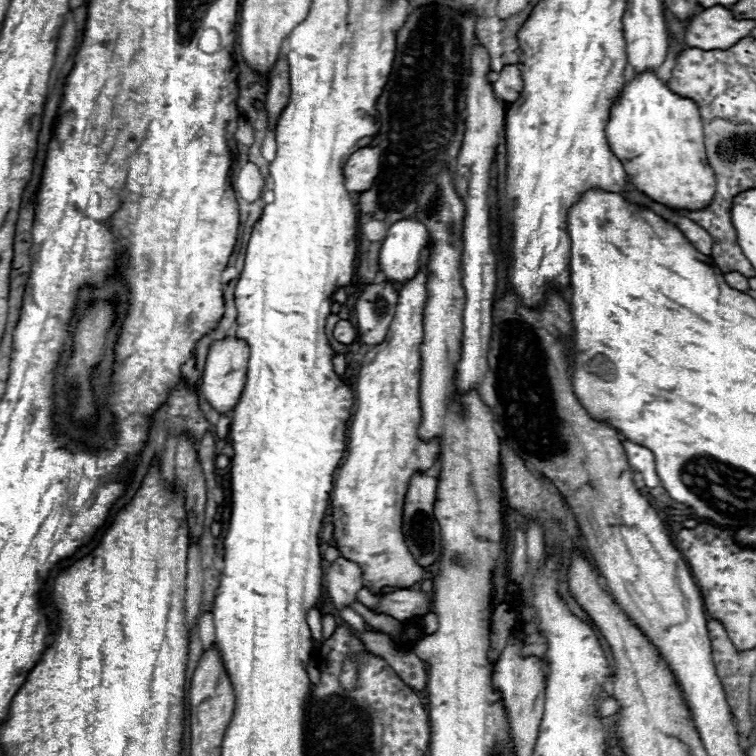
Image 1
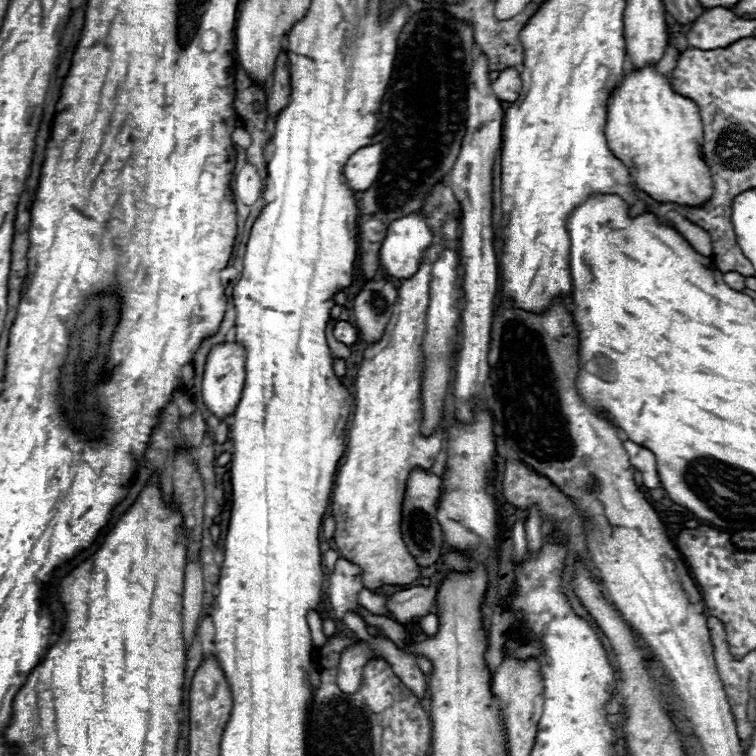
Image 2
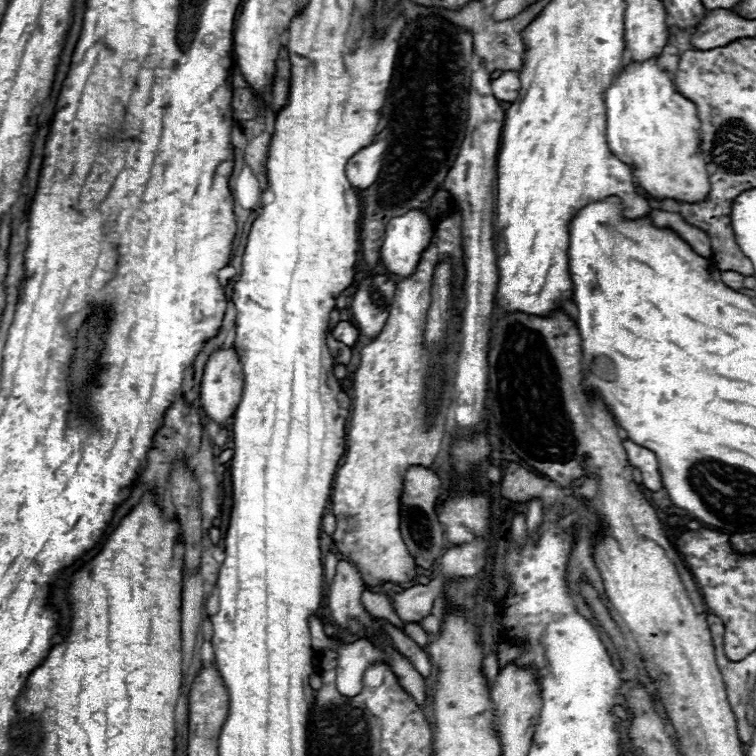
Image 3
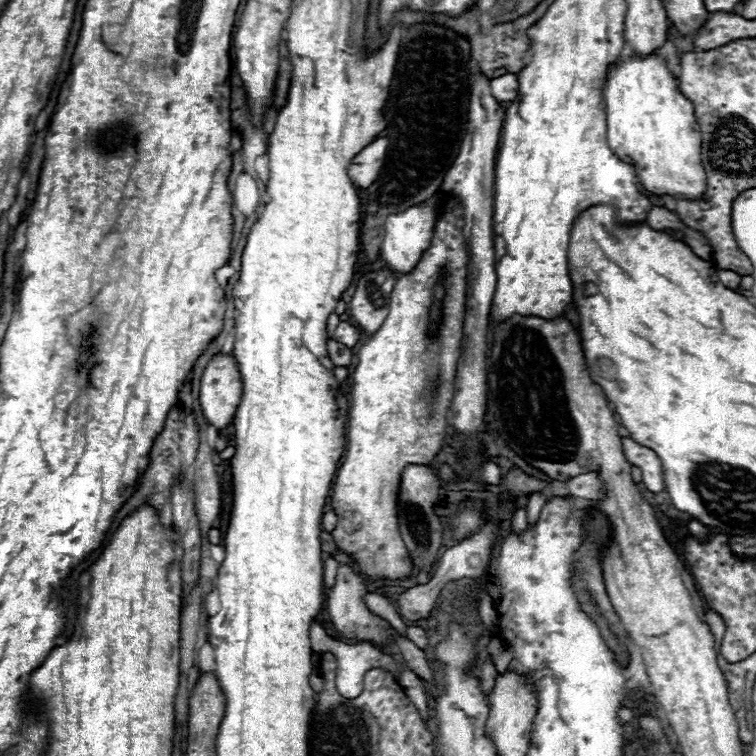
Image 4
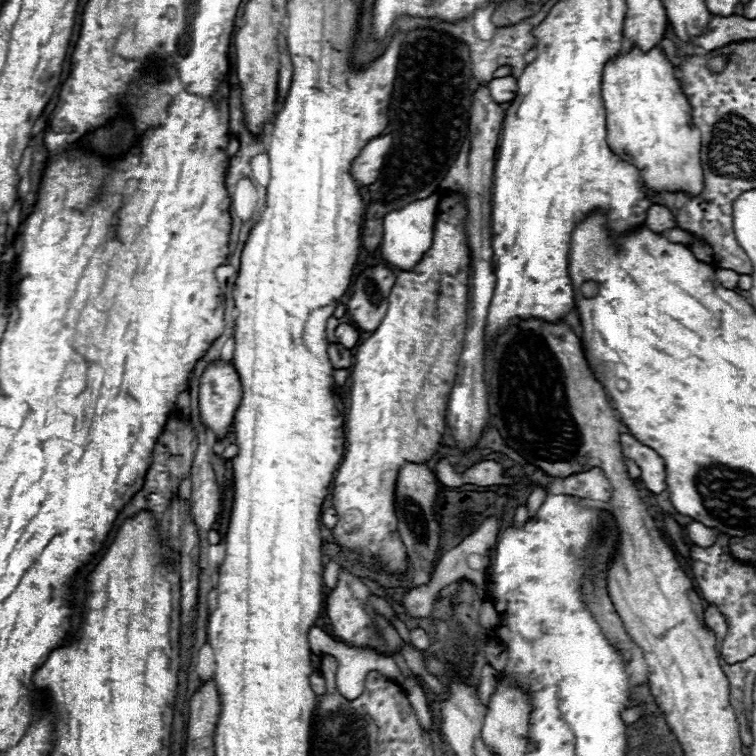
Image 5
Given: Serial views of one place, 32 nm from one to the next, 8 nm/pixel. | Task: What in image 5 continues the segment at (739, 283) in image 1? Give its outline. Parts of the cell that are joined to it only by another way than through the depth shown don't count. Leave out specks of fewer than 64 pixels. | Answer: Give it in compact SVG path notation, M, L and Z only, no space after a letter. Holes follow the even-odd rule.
M718 268L718 270L716 270L716 280L718 280L724 288L734 290L736 284L738 284L738 274L736 274L736 272L730 272L730 270L724 270L724 268Z

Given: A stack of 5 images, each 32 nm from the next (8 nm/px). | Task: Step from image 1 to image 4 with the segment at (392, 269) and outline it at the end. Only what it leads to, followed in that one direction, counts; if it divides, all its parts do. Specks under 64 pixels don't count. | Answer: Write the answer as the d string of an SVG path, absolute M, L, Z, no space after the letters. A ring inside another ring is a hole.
M430 198L422 204L414 204L406 208L404 212L390 214L384 222L384 240L380 246L380 257L392 272L412 272L414 266L420 262L422 254L430 248L432 236L434 236L434 222L436 222L436 212L434 212L434 202L436 198Z

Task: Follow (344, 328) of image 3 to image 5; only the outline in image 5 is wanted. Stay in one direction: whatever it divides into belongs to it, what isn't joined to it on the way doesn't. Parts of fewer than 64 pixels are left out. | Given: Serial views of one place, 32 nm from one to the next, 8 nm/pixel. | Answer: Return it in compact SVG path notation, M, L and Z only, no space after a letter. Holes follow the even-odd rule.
M340 324L340 326L336 328L336 340L338 340L342 346L346 346L346 348L354 348L356 342L358 342L358 332L356 332L356 328L352 328L350 324Z

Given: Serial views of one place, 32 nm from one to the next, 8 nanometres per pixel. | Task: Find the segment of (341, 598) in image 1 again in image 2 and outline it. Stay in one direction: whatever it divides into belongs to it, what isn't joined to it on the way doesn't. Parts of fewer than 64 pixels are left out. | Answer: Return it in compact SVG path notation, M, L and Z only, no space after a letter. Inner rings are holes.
M340 558L336 562L334 574L328 578L328 600L334 612L334 620L344 622L346 612L358 614L358 608L360 608L358 594L362 588L364 586L360 578L360 568Z

